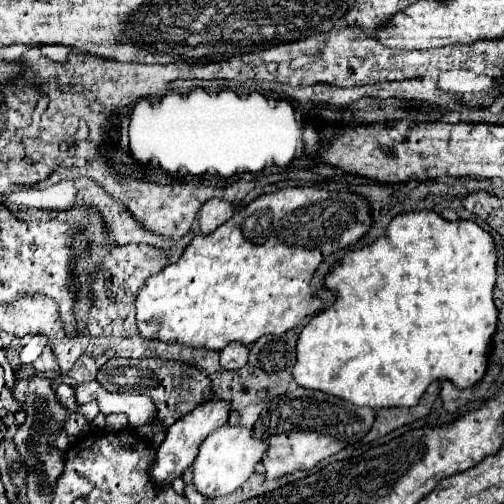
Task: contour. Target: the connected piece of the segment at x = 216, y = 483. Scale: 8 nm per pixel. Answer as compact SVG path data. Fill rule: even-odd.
M239 425L219 427L201 443L199 455L191 465L195 489L207 499L215 499L215 497L223 497L223 495L233 493L251 477L255 465L261 461L261 455L265 453L265 447L267 447L265 441L253 439L251 429L245 429Z

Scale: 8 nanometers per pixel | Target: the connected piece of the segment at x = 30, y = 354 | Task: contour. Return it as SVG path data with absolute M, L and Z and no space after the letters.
M35 335L35 337L21 349L21 353L19 353L21 363L35 363L35 359L41 357L41 353L43 353L43 349L45 349L47 343L49 343L49 339L47 339L45 335Z

